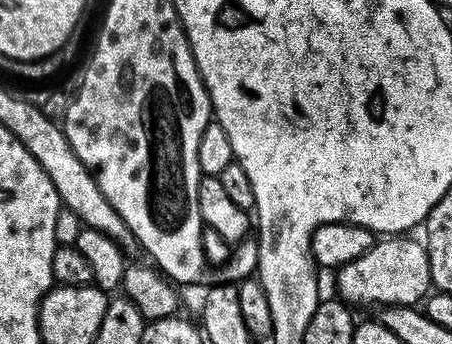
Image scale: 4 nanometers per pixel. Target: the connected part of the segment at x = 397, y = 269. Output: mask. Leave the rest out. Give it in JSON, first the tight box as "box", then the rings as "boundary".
{"box":[337,236,431,306],"boundary":[[[389,236],[384,240],[374,241],[373,247],[359,260],[340,267],[337,274],[337,290],[346,303],[357,306],[394,306],[418,305],[417,301],[431,290],[431,272],[429,254],[420,241],[413,236]]]}

